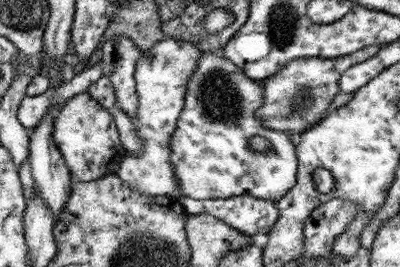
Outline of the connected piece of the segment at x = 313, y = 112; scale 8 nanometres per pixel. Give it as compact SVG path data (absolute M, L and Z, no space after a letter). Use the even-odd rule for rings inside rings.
M368 45L356 53L335 59L310 57L290 61L280 72L261 82L266 94L266 103L258 110L257 115L271 130L289 133L293 139L297 139L326 117L328 106L340 92L338 80L342 80L343 73L351 66L359 65L360 61L374 57L380 49L378 45Z

